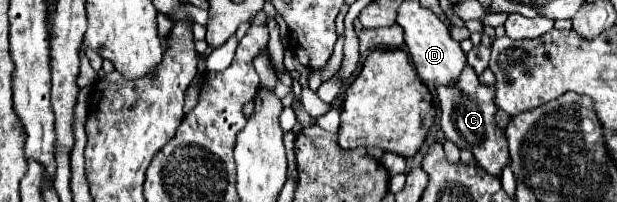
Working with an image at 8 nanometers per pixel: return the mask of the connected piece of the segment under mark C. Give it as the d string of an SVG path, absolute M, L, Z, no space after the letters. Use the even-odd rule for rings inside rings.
M468 63L466 69L462 69L462 77L458 79L460 83L456 87L434 85L442 109L440 127L446 139L456 143L460 149L470 149L482 169L486 169L494 177L500 177L502 169L510 163L510 155L508 155L508 143L504 131L498 129L494 121L494 113L498 111L494 103L494 89L490 85L482 85L478 81L478 75L474 73L474 69L470 69Z

